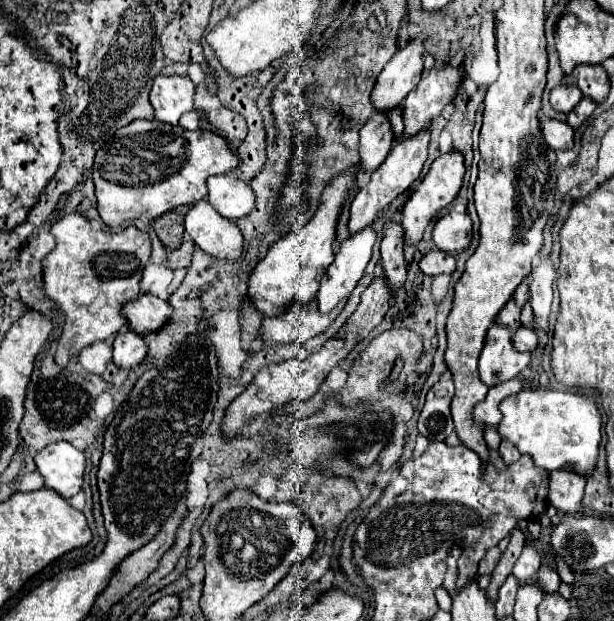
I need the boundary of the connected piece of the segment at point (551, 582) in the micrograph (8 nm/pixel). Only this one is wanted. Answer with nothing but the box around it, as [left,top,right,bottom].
[540,566,560,592]

